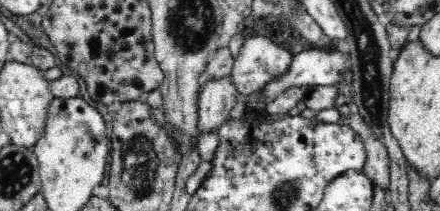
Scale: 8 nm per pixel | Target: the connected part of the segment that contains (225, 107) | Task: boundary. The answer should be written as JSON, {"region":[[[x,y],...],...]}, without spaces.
{"region":[[[231,74],[214,77],[201,86],[198,97],[198,137],[220,127],[236,105],[238,90]]]}

